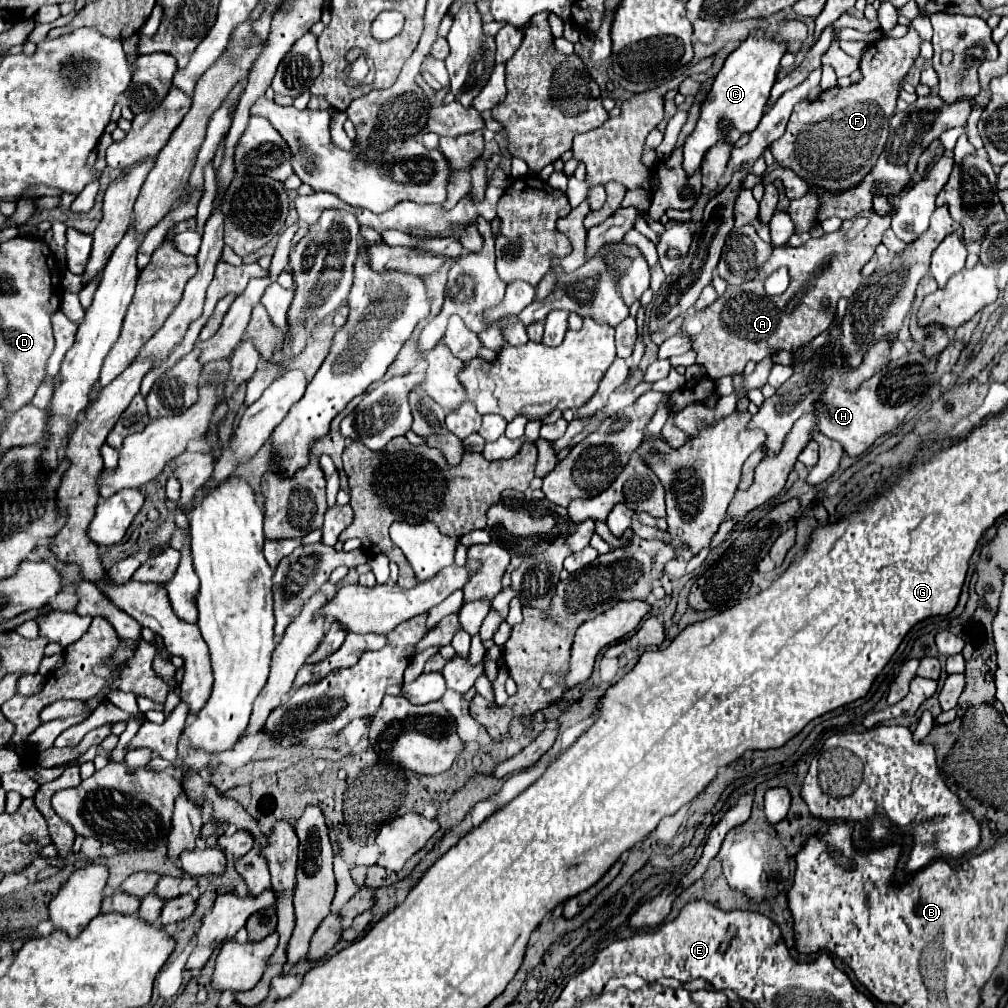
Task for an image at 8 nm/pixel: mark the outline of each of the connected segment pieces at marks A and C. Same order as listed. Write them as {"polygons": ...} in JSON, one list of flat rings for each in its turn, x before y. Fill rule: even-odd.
{"polygons":[[[874,211,866,213,868,225,866,229,852,241,844,241,842,231,832,233,832,235,824,235,820,239,810,239,800,247,774,247,770,261,766,261,766,265,762,265,762,269,758,271,758,277,754,277,752,281,746,281,742,285,728,285,726,293,722,297,718,297,708,309,702,311,690,311,684,317,682,323,682,335,690,335,692,339,692,349,698,353,696,363,700,367,704,367,708,363,706,373,710,373,712,379,720,379,724,375,736,375,744,371,746,361,762,361,764,357,770,357,776,351,796,351,798,347,810,343,814,337,818,337,820,333,824,333,830,327,832,321,832,313,822,309,822,299,828,297,834,305,840,297,852,297,852,293,858,289,858,285,862,283,862,267,870,261,870,257,874,255,876,245,880,245,882,241,882,233,890,227,890,217,878,217,874,215],[786,267,790,279,790,287,778,295,778,297,770,297,764,291,764,279,780,269]],[[756,31,732,55,728,55,724,67,714,79,708,97,700,107,700,117,694,131,684,141,682,151,684,151,686,175,692,177,700,169,702,157,718,141,736,143,742,135,750,133,760,123,784,53,786,53,784,43,776,43,774,39,768,39,762,31]]]}

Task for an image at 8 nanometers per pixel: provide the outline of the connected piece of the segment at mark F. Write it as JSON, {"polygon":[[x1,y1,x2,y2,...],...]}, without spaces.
{"polygon":[[912,27,900,39,880,39,860,59,862,81,848,87,832,87,822,91,816,101,806,99,798,103,784,137,770,145,776,163,824,189,840,191,858,185,884,149,888,121,896,111,898,89,918,59,920,45,922,39]]}

